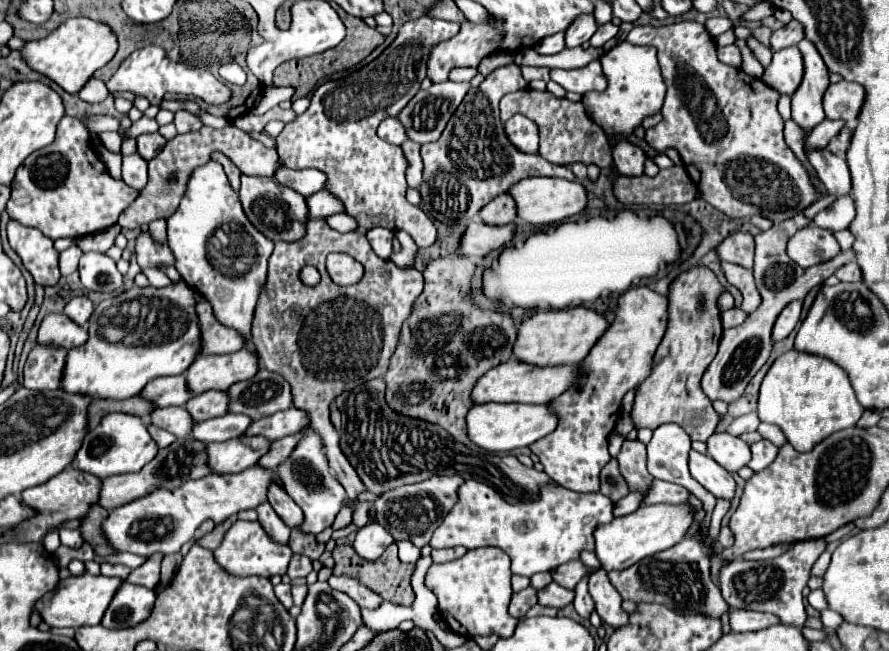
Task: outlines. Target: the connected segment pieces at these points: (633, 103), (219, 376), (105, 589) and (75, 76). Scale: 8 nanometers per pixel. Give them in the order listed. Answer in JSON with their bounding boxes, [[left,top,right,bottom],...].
[[583,41,665,145],[187,351,261,393],[37,575,123,627],[21,17,119,95]]

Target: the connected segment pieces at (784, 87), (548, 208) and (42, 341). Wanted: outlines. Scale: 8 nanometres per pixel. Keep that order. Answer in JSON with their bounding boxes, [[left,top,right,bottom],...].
[[763,47,803,95],[509,177,587,225],[37,313,87,351]]

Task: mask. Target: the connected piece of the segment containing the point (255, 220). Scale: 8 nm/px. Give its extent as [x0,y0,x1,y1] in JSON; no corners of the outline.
[239,175,309,241]

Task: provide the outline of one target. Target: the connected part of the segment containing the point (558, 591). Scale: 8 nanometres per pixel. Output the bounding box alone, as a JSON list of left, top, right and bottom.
[537,581,575,609]

